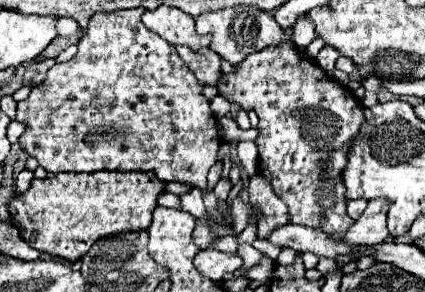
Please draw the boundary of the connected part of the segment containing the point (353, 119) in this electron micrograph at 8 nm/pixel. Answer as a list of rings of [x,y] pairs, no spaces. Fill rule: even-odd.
[[[285,42],[285,46],[267,46],[257,54],[249,54],[245,62],[237,64],[235,74],[223,76],[223,80],[219,82],[219,94],[245,110],[257,112],[259,136],[255,144],[259,150],[259,174],[287,204],[289,222],[321,230],[329,236],[343,236],[353,224],[353,218],[347,214],[347,198],[345,184],[341,182],[341,170],[345,170],[349,146],[353,138],[357,138],[361,124],[365,122],[365,108],[361,100],[347,86],[337,84],[313,60],[301,54],[295,42]]]

